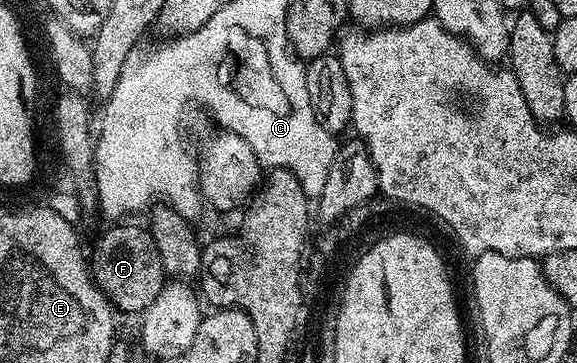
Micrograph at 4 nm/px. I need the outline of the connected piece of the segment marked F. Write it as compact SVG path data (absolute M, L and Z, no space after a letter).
M127 224L108 225L111 227L96 240L95 247L89 250L89 269L92 280L116 311L139 316L157 300L165 275L150 229L123 225Z

